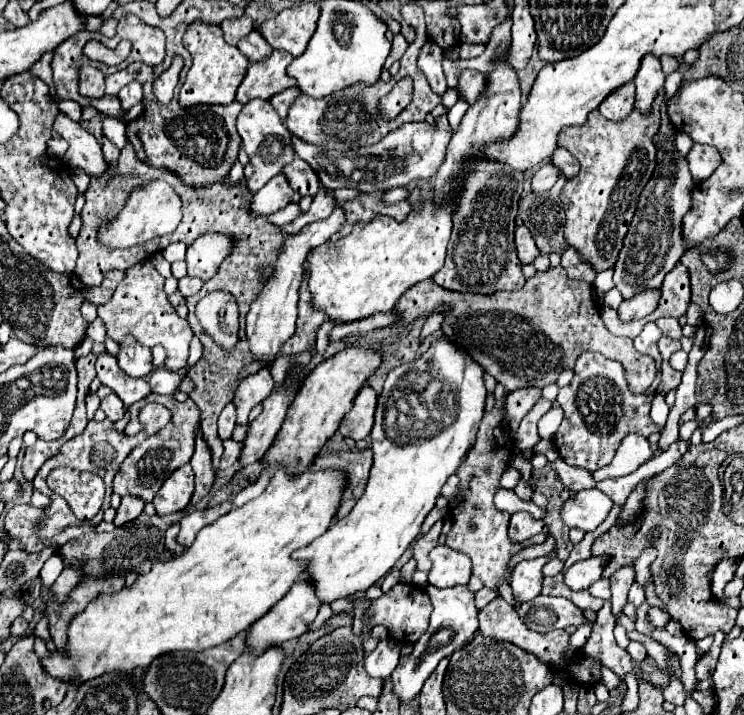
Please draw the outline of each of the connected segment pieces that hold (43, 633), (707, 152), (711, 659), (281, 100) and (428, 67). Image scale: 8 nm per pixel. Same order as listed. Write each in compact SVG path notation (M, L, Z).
M39 618L39 622L37 622L37 626L35 626L35 632L33 632L37 638L41 638L43 642L51 642L51 634L49 634L49 618Z
M693 144L691 152L687 154L687 162L689 162L689 170L691 170L693 180L699 184L701 180L709 178L715 172L717 164L721 164L721 156L711 146Z
M717 632L717 634L715 634L715 640L713 640L713 646L709 648L707 656L703 656L703 658L695 664L697 680L707 680L707 678L713 674L713 668L715 668L715 662L717 662L717 656L719 656L723 638L725 638L725 634L723 634L723 632Z
M291 86L291 88L285 88L285 92L279 92L277 96L269 98L269 104L277 110L277 114L281 116L281 120L285 120L287 110L289 110L289 104L295 100L297 94L299 94L299 88L297 86Z
M427 40L427 42L423 44L423 48L421 48L421 52L419 52L417 66L419 66L421 72L427 76L429 86L431 86L433 92L437 92L437 94L443 94L443 92L447 90L441 62L443 62L443 50L441 50L435 42L429 42L429 40Z

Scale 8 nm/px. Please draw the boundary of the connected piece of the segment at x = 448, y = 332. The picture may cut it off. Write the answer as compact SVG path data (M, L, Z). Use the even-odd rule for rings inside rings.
M551 266L545 272L537 272L533 278L525 282L525 286L517 292L495 292L495 294L473 294L473 292L455 292L445 290L439 284L433 284L433 280L423 280L421 284L415 284L409 288L397 302L397 310L403 314L405 322L413 322L419 316L425 316L427 312L445 312L443 322L443 334L455 342L457 346L465 348L483 368L487 374L491 374L497 382L503 384L507 392L519 390L519 388L545 388L547 384L557 382L559 374L563 370L573 370L575 360L583 352L599 352L605 358L617 360L627 370L627 382L635 394L641 394L652 384L657 369L655 360L651 356L639 354L633 346L631 338L617 338L613 336L607 326L603 324L601 310L591 298L593 284L583 280L569 280L563 266Z

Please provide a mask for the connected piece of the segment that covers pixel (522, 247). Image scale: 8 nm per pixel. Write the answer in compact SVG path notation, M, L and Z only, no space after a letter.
M519 226L515 230L515 246L517 246L517 254L519 254L519 260L521 262L533 262L539 254L539 248L531 236L531 232L525 228L525 226Z

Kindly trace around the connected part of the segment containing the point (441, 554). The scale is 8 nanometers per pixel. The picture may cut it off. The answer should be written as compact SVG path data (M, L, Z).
M439 544L429 556L433 562L433 568L429 572L429 584L437 588L447 588L469 582L471 560L463 552L457 552L447 544Z

